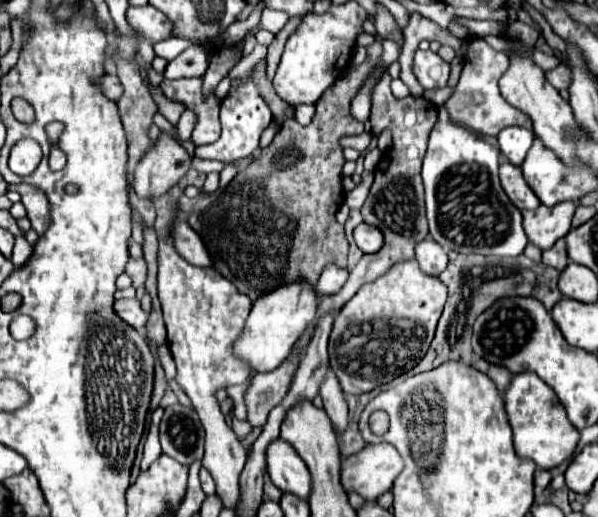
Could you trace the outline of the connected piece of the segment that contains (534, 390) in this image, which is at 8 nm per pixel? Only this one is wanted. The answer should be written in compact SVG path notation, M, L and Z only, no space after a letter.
M523 372L513 376L505 392L505 410L509 416L509 424L513 428L513 444L519 458L533 460L539 468L551 470L575 452L579 432L567 420L565 408L557 400L553 390L537 374Z

